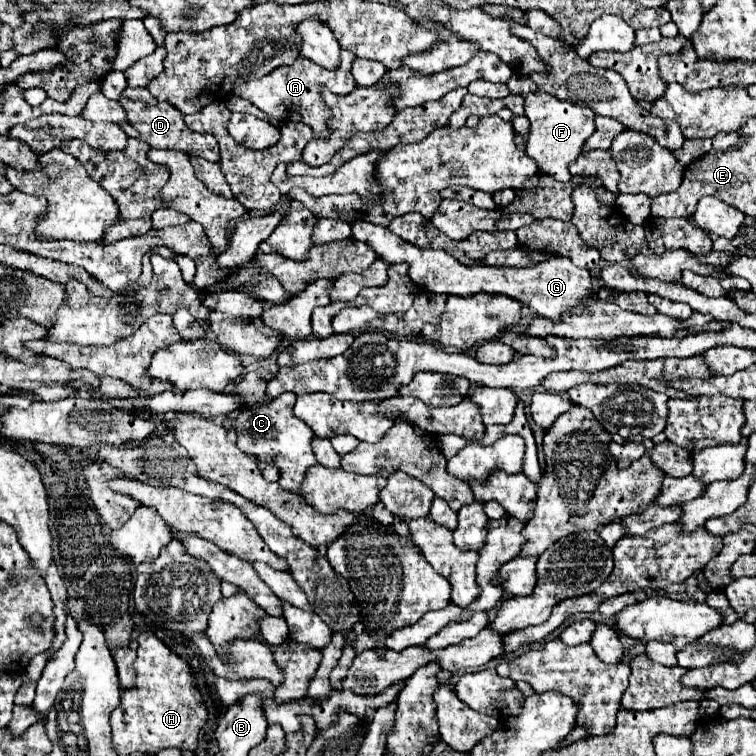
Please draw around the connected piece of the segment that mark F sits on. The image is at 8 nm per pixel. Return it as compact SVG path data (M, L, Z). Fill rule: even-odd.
M542 91L526 95L524 99L526 99L524 103L526 117L530 121L530 133L526 145L528 157L536 161L540 173L554 177L556 181L570 181L572 175L568 171L568 163L582 153L586 139L594 133L594 111L590 111L584 105L560 101L554 95Z

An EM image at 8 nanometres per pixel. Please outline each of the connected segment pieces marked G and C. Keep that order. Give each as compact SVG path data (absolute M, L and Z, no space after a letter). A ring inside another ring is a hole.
M354 221L352 223L352 237L358 241L368 243L378 257L386 259L386 263L408 263L408 275L418 287L432 293L444 293L444 295L474 295L474 293L496 293L496 295L506 295L512 297L516 301L522 301L524 305L528 305L538 317L550 319L550 321L560 321L564 317L566 311L572 311L576 307L580 307L584 301L588 301L592 297L592 277L588 273L588 269L580 269L576 267L570 259L566 257L550 257L542 263L538 263L536 267L526 267L526 271L514 271L514 269L502 269L498 271L498 267L482 267L482 265L460 265L452 255L446 255L446 251L432 251L432 249L420 249L412 243L404 243L400 237L396 237L392 231L388 231L388 227L380 227L368 221Z
M258 365L256 369L250 369L242 375L238 383L234 383L232 395L244 403L244 409L240 409L238 417L234 419L234 431L238 435L236 445L256 457L258 461L272 463L280 469L278 485L286 491L298 493L298 483L302 483L302 475L306 473L306 467L312 467L316 463L314 451L312 451L312 437L314 433L306 423L298 421L292 413L296 395L294 393L282 393L276 399L266 397L266 385L274 375L268 367Z

